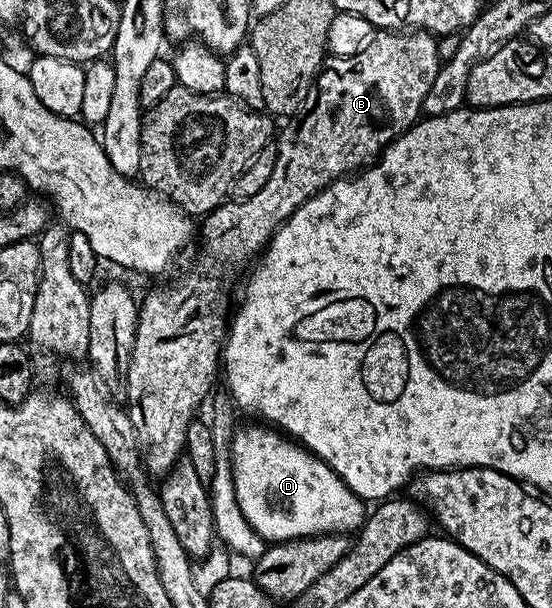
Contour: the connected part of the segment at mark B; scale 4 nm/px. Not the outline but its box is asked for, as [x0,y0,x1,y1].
[125,30,440,475]

